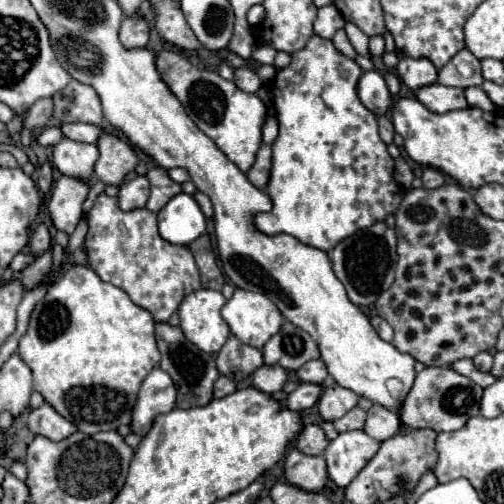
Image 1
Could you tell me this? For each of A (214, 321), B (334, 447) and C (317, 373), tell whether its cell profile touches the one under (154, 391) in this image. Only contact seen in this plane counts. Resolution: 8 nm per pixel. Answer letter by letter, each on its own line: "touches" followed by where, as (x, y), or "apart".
A: apart
B: apart
C: apart

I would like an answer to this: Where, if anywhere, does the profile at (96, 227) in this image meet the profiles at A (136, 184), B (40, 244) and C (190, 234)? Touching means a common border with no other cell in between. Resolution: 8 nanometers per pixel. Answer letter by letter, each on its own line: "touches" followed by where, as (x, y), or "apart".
A: touches (129, 209)
B: apart
C: touches (162, 237)

